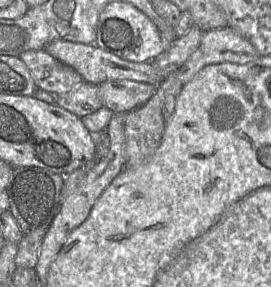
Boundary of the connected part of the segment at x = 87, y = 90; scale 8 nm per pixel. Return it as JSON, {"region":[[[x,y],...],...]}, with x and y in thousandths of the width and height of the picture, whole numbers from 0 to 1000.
{"region":[[[314,282],[262,321],[203,334],[203,362],[292,411],[332,401],[384,369],[365,334],[362,296]]]}

